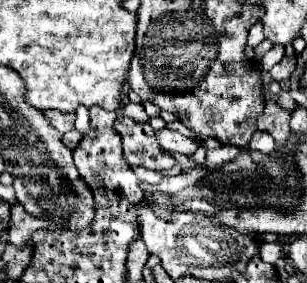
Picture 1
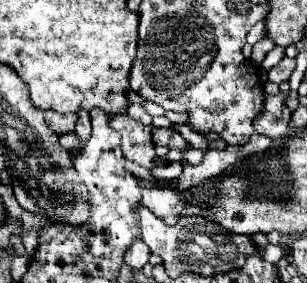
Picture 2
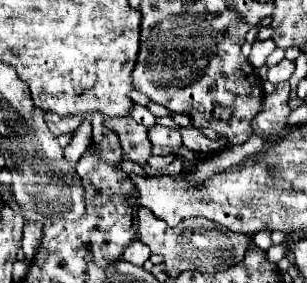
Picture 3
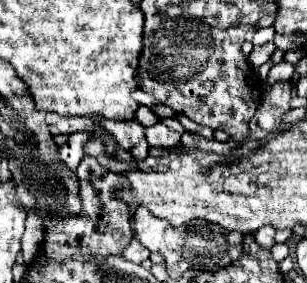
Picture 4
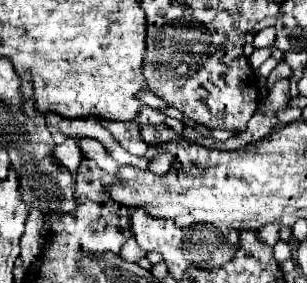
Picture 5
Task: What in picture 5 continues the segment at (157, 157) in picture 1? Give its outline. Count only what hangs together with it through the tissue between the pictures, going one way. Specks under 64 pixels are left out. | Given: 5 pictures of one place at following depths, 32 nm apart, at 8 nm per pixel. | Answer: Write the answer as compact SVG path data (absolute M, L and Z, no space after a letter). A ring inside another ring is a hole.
M100 120L100 124L110 130L114 140L128 150L130 154L142 156L148 150L148 144L140 138L140 126L136 122L110 122L110 120Z

